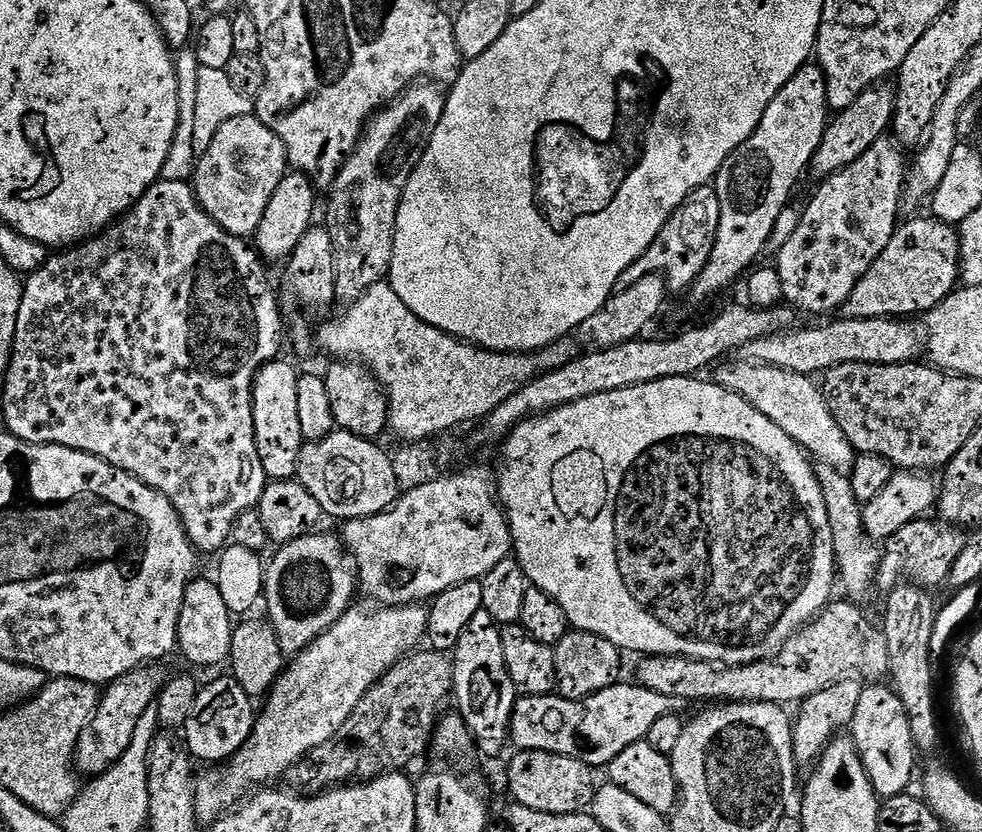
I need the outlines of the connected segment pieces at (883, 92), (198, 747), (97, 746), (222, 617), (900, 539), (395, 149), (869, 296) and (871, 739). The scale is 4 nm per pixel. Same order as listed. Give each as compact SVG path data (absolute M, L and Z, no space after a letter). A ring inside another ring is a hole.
M880 82L873 83L851 106L831 117L828 127L824 129L822 142L812 159L811 175L816 175L817 181L823 182L857 162L879 139L886 136L895 109L896 88Z
M232 679L216 680L213 684L204 684L200 689L198 698L188 710L188 719L183 721L182 739L191 755L197 761L212 760L208 762L223 762L231 760L232 755L245 744L252 733L252 726L254 723L254 708L252 712L252 704L254 704L253 697L246 694L245 690L239 683Z
M152 662L147 666L135 668L133 672L113 680L103 689L100 705L76 743L74 767L77 773L85 777L88 775L88 778L101 776L118 762L118 758L122 758L122 754L126 754L126 746L130 746L130 738L134 738L134 726L138 726L138 718L142 718L146 706L154 703L160 695L161 688L170 679L170 672L160 667L164 666Z
M194 578L186 586L186 594L182 598L182 610L178 614L178 638L176 647L179 655L184 655L196 668L212 668L215 664L222 665L229 659L231 654L231 638L234 629L234 613L226 606L222 599L222 590L216 585L215 579L200 580Z
M921 518L902 526L898 534L883 541L883 556L879 564L878 576L882 581L892 584L899 576L905 576L909 585L920 590L933 590L941 584L947 585L950 572L954 570L959 556L964 550L966 536L951 524L937 522L932 518ZM936 523L936 524L935 524Z
M413 82L404 89L400 95L385 107L381 108L379 112L373 115L372 119L367 121L364 125L364 131L360 133L360 141L356 143L356 147L348 153L347 160L339 165L338 171L331 177L332 193L328 196L328 222L326 228L331 232L333 240L333 256L334 256L334 274L336 275L336 297L337 301L351 302L360 299L362 294L366 294L366 290L370 290L370 286L381 283L388 275L388 267L392 265L392 247L394 246L394 238L392 237L392 229L396 226L396 215L398 214L398 206L400 199L404 193L404 187L408 184L410 174L418 166L418 162L422 158L422 154L426 150L426 146L430 142L430 138L434 134L434 130L438 126L438 122L444 113L444 102L446 99L446 92L441 85L435 82Z
M908 218L903 221L897 227L890 244L886 246L886 250L882 254L878 255L877 261L870 266L869 270L866 271L864 277L858 282L854 288L853 293L850 294L849 298L842 307L842 316L845 320L882 320L885 318L916 318L921 314L927 314L934 306L938 306L940 303L947 298L947 296L955 292L958 285L961 283L962 277L960 275L960 233L951 224L944 224L941 220L935 218L927 218L928 220L920 220L921 218Z
M870 684L864 688L850 725L850 739L862 758L862 766L877 797L896 796L912 788L910 786L912 775L916 772L918 749L912 740L910 718L895 689L884 684Z

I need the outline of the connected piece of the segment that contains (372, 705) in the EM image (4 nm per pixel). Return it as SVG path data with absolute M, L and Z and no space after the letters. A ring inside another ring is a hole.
M417 650L405 656L360 699L350 718L342 722L338 730L340 736L334 734L336 740L330 738L322 742L322 746L293 766L292 782L288 788L305 796L319 796L337 786L373 780L376 776L407 769L407 764L414 763L423 752L429 751L432 734L445 711L444 703L447 700L449 703L452 695L452 662L445 653Z

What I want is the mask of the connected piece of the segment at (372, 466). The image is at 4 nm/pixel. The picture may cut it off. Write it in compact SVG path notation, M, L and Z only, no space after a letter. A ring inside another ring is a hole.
M339 429L334 430L324 439L307 441L303 445L302 450L297 458L297 468L295 473L296 479L299 481L300 484L304 485L306 490L310 491L310 494L313 495L315 499L317 499L318 504L322 506L324 515L326 515L328 518L336 518L338 519L338 522L343 522L346 520L360 520L362 519L362 517L370 517L374 514L384 512L386 509L389 508L389 506L393 504L393 502L396 501L396 499L399 499L402 489L397 484L396 473L394 473L391 457L389 456L388 452L385 453L382 449L380 449L378 444L379 443L376 443L369 438L358 437L357 435L354 435L353 433L350 433L346 430Z

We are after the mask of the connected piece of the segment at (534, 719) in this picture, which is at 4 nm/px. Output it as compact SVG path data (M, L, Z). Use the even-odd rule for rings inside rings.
M636 682L624 683L612 684L584 700L568 700L559 694L520 696L512 711L511 743L516 743L515 747L522 752L546 750L550 754L566 754L566 758L578 758L593 769L603 769L626 746L648 740L652 727L678 708L674 698L641 688Z

